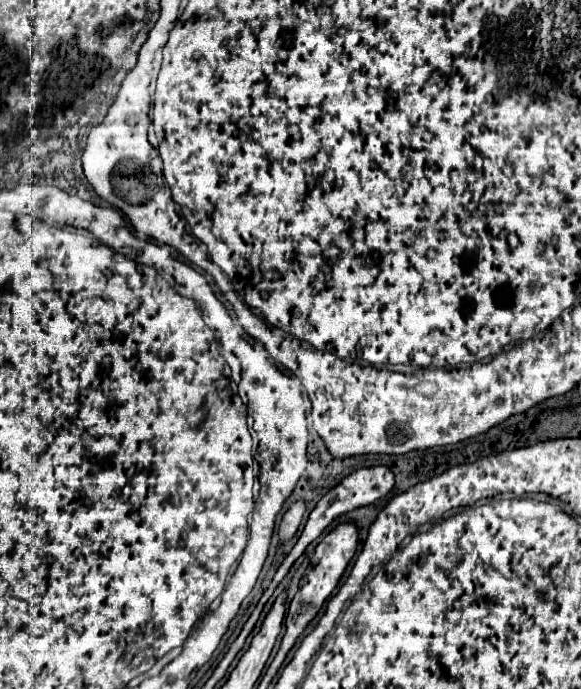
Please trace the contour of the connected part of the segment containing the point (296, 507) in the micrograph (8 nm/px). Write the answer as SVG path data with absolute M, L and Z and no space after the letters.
M299 500L295 502L285 514L283 514L283 520L279 524L279 544L285 544L289 542L295 532L299 530L301 526L301 520L303 520L303 512L305 512L305 504Z

